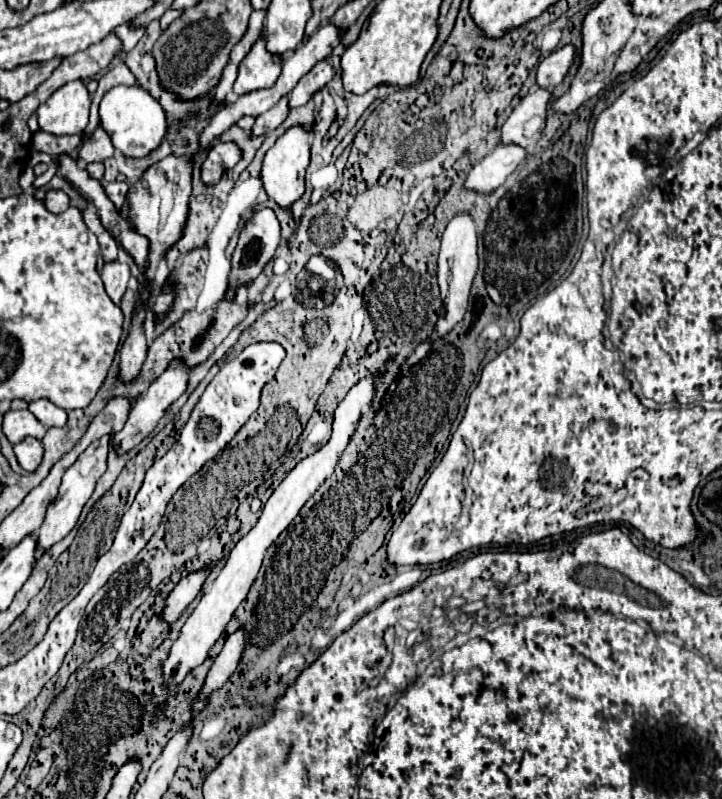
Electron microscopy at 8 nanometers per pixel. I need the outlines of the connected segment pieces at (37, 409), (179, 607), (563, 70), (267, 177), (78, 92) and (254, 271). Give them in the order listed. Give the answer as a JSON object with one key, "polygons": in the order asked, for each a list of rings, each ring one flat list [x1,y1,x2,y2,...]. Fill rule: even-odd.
{"polygons":[[[36,400,36,402,28,402,28,410,36,416,38,422,42,422,46,428,52,426,64,426,66,422,66,412,58,406,54,406,48,400]],[[204,568,200,572,192,572,188,576,184,576,178,586,170,592,168,600,166,600,166,610,164,610,164,620,166,622,174,622,184,608,196,598,196,594,200,592,206,576,210,574,210,568]],[[566,44,562,48,554,50,552,54,548,54,538,66,538,74,536,74,538,86,556,88,568,74,568,70,574,62,574,54,576,54,576,48,572,44]],[[292,126,276,140,276,144,264,156,264,164,262,164,264,188,268,196,276,200,282,208,290,208,304,194,304,172,310,160,310,140,312,140,310,128]],[[72,80,40,104,36,114,40,130,54,136,66,136,84,132,88,124,88,110,90,98,84,82]],[[270,208,256,210,240,232,240,238,238,238,234,256,232,256,232,274,230,274,228,290,236,292,242,284,250,284,262,272,264,264,272,260,278,244,280,244,280,222,278,222,276,214]]]}

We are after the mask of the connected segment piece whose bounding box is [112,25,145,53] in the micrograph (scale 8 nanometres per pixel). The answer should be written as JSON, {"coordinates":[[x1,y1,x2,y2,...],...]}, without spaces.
{"coordinates":[[120,25,113,30,113,34,119,37,123,42,123,51,128,53,142,38,145,27,130,28,127,25]]}

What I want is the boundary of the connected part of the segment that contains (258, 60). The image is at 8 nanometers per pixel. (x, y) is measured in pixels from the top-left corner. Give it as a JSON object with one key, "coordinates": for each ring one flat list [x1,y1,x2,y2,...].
{"coordinates":[[260,36,250,52,238,66,238,78,234,82,234,92,246,94,260,88,270,88,282,72,282,58,266,50,266,38]]}

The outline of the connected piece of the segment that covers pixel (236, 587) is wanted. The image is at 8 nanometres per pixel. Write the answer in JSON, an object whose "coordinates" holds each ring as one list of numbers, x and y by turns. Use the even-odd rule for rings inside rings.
{"coordinates":[[382,372,374,374,372,382,358,382,358,384,352,386,348,396,338,404,338,408,334,412,330,440,318,452,306,456,304,460,300,460,290,470,290,474,280,482,280,486,272,492,272,496,264,504,256,526,246,536,242,536,240,542,232,548,232,552,230,552,230,556,226,560,226,566,222,568,218,578,212,582,210,592,206,592,200,598,196,610,186,620,186,624,184,624,184,628,180,632,180,638,174,642,168,660,164,662,164,674,166,674,168,684,178,684,192,668,196,668,198,664,202,664,208,658,208,650,220,638,220,634,224,632,226,624,234,616,236,608,246,598,246,594,248,594,248,590,250,590,250,586,252,586,252,582,254,582,254,578,256,578,256,574,258,574,258,570,262,566,262,558,264,558,268,546,280,536,280,532,284,532,290,526,290,522,296,518,296,514,308,502,308,498,312,498,312,494,320,488,320,484,324,484,324,480,334,472,334,468,336,468,336,464,340,460,340,454,346,450,346,446,348,446,348,442,350,442,350,438,352,438,354,430,356,430,356,424,360,422,362,408,366,404,370,404,372,396,374,396,374,386,376,386,376,382,380,378,382,378]]}

